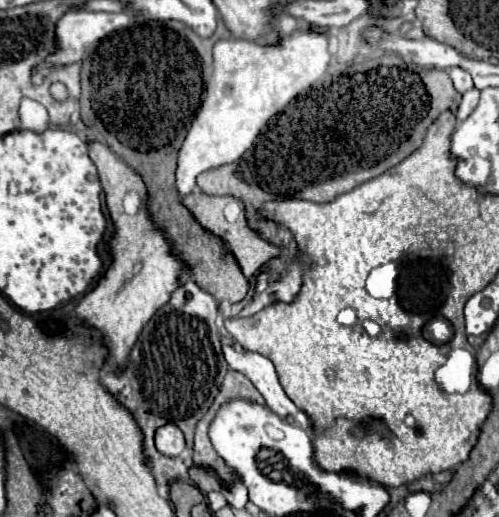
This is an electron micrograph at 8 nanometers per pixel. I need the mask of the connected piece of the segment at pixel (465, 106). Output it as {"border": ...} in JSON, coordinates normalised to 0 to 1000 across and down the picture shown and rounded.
{"border":[[[942,172],[942,176],[934,176],[934,180],[926,184],[922,207],[914,211],[914,230],[918,230],[918,234],[930,234],[930,230],[950,215],[950,207],[958,203],[958,191],[962,191],[962,172]]]}

